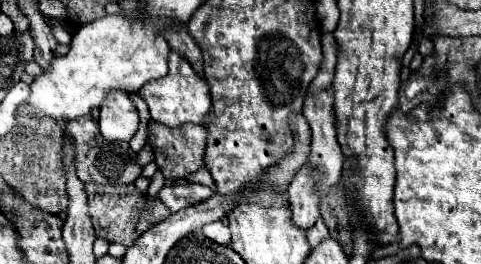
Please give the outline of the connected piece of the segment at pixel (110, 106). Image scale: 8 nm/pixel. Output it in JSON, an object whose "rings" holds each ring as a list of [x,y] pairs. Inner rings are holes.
{"rings":[[[112,91],[100,105],[100,131],[108,141],[130,141],[138,131],[138,111],[124,91]]]}

